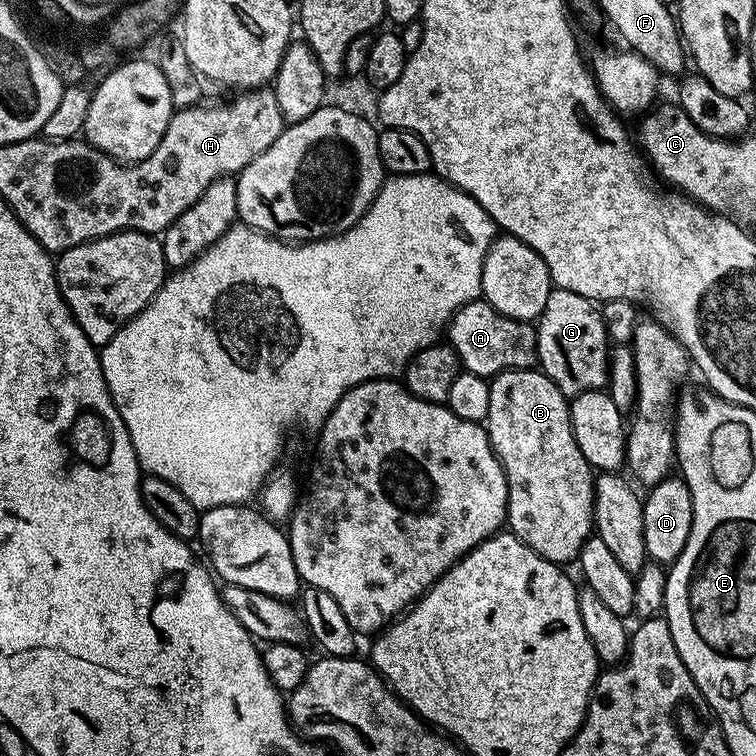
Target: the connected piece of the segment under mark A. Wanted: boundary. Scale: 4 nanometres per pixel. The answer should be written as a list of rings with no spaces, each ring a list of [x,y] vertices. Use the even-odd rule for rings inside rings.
[[[482,298],[462,305],[455,312],[448,322],[446,340],[458,354],[463,371],[485,378],[508,372],[512,368],[535,369],[538,364],[535,327],[529,321],[498,314],[498,310],[494,310],[494,306],[490,306]]]

